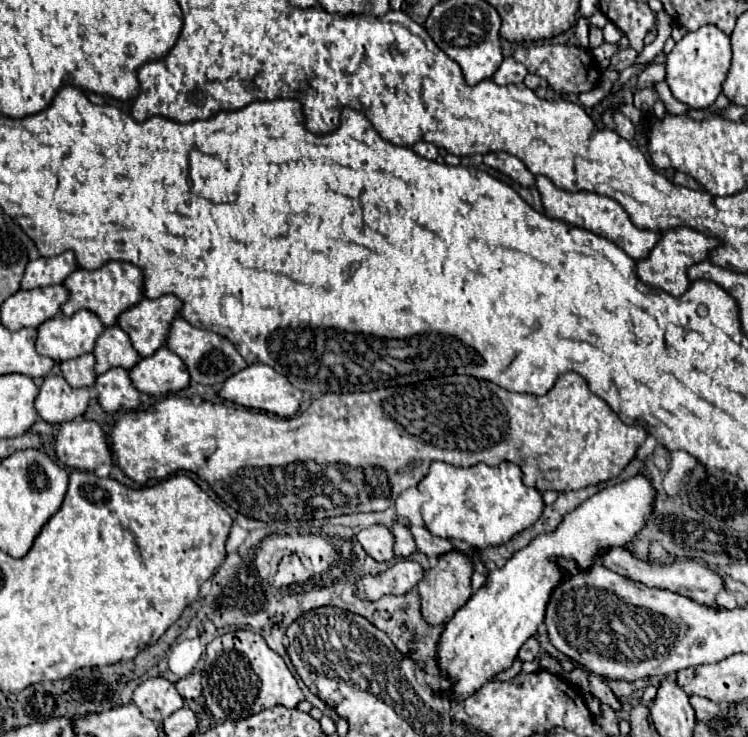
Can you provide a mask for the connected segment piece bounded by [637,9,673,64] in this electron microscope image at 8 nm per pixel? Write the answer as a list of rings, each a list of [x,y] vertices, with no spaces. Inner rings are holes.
[[[664,9],[657,13],[657,35],[653,43],[645,46],[645,52],[637,58],[637,62],[651,62],[655,58],[655,54],[659,54],[659,50],[663,48],[667,39],[671,36],[673,20],[665,12]]]

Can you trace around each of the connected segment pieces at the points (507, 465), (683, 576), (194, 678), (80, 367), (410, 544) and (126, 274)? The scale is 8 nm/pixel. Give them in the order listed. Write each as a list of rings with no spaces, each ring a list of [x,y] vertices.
[[[433,462],[417,484],[417,490],[425,496],[423,520],[433,536],[463,540],[479,550],[509,542],[515,534],[531,526],[545,508],[541,494],[523,484],[521,468],[513,462],[503,462],[495,468],[487,464],[457,468],[445,462]]]
[[[607,548],[605,552],[601,552],[597,556],[597,562],[601,562],[605,568],[627,576],[631,580],[639,580],[651,588],[667,588],[671,592],[679,592],[683,596],[691,596],[693,600],[699,600],[699,604],[707,604],[707,606],[717,606],[715,604],[715,596],[717,592],[723,588],[723,578],[719,574],[715,574],[709,566],[695,562],[695,560],[677,560],[675,564],[657,564],[657,562],[643,562],[637,560],[635,556],[631,556],[631,552],[623,550],[623,548]]]
[[[195,672],[195,674],[189,674],[189,676],[181,678],[181,680],[177,680],[175,688],[185,700],[199,698],[201,696],[201,674]]]
[[[81,354],[71,360],[59,362],[61,376],[67,380],[69,386],[81,388],[81,386],[93,386],[95,384],[95,370],[91,368],[95,364],[95,358],[91,354]]]
[[[395,522],[391,526],[391,532],[395,536],[395,546],[393,546],[393,552],[397,558],[407,558],[411,556],[413,552],[417,552],[417,546],[415,546],[415,540],[409,532],[409,528],[403,524],[403,522]]]
[[[109,260],[105,262],[101,268],[97,270],[83,270],[83,268],[77,268],[75,272],[71,272],[63,286],[67,288],[69,292],[69,298],[65,304],[61,304],[61,312],[65,316],[71,316],[75,314],[77,310],[91,310],[93,314],[99,316],[99,320],[105,324],[105,326],[115,326],[115,320],[117,316],[137,304],[141,298],[143,298],[143,272],[139,272],[139,268],[135,264],[129,264],[129,262],[117,262],[117,260]]]

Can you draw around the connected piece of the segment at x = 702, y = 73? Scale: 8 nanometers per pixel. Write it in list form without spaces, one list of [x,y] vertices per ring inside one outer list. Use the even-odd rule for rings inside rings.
[[[713,24],[687,32],[665,60],[665,82],[673,96],[689,108],[709,108],[721,94],[721,84],[731,66],[731,40]]]

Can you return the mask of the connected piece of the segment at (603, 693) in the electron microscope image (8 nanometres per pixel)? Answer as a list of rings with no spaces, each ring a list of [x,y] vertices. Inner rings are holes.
[[[589,674],[589,676],[587,676],[587,680],[589,680],[589,684],[583,684],[583,686],[581,686],[581,690],[591,692],[591,694],[593,694],[593,696],[597,696],[603,704],[611,706],[615,712],[619,712],[619,710],[621,710],[621,702],[615,698],[615,694],[611,692],[611,688],[607,686],[607,682],[605,682],[601,676]]]

